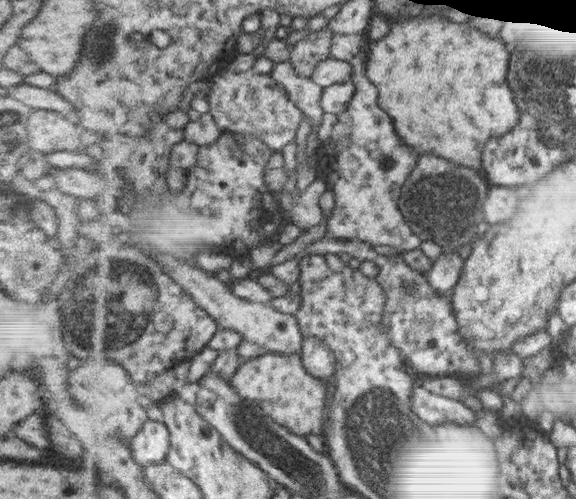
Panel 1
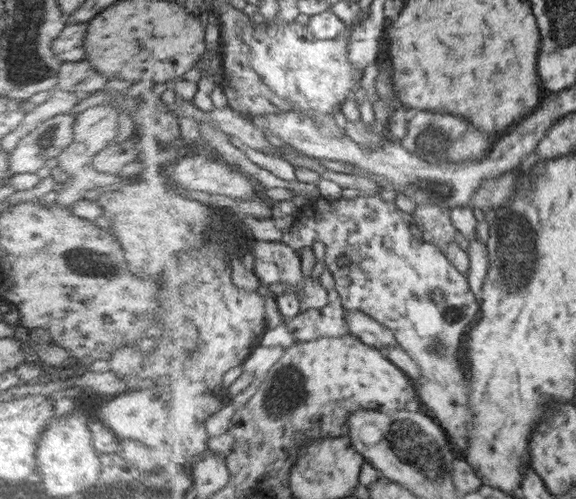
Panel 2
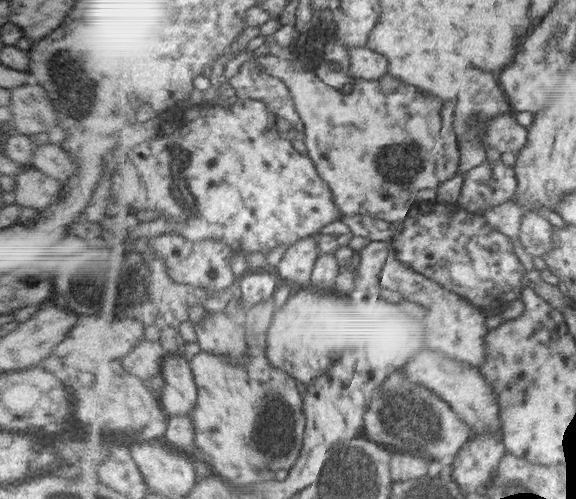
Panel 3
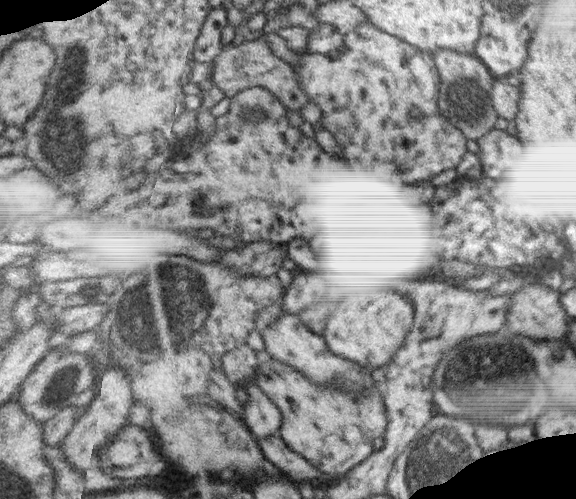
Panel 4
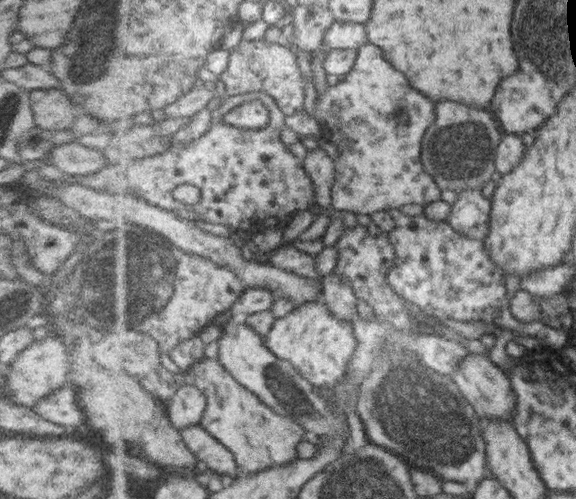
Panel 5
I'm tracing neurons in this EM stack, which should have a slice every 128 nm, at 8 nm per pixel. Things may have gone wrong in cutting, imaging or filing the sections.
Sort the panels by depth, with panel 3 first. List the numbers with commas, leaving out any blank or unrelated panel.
3, 4, 5, 1, 2

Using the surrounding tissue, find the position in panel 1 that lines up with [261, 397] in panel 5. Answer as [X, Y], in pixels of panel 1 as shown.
[233, 430]

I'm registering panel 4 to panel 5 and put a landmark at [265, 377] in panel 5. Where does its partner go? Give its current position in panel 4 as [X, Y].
[326, 381]

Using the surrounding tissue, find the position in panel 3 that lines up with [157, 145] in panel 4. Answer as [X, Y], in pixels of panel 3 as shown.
[164, 101]

